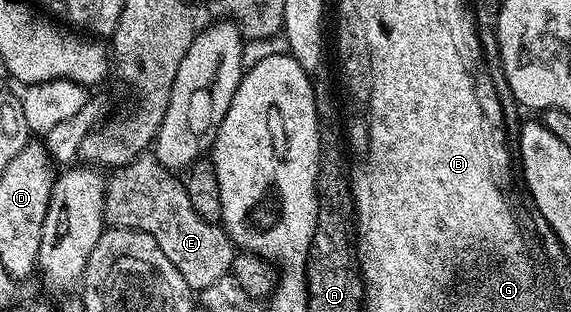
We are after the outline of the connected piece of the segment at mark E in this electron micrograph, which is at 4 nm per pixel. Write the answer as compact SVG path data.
M148 152L124 166L115 167L107 175L104 220L112 228L152 234L162 252L166 252L166 260L178 268L182 280L186 280L193 292L205 290L209 284L214 284L214 280L229 273L238 253L223 225L202 220L190 205L183 181L175 173L165 170Z

